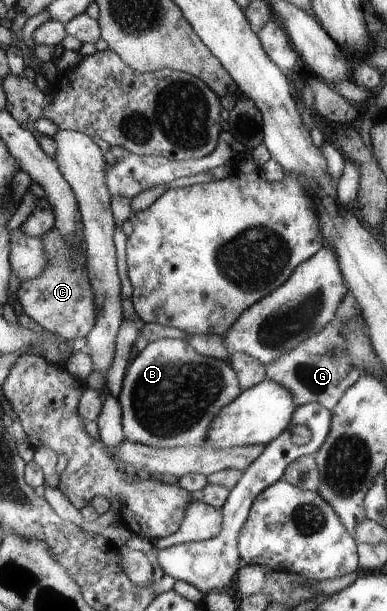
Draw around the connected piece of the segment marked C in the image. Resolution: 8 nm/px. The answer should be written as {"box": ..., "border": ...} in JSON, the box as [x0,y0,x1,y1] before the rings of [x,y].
{"box":[16,229,98,342],"border":[[[50,229],[41,236],[42,244],[46,248],[46,268],[32,280],[21,282],[16,292],[18,304],[21,306],[24,314],[32,318],[38,326],[48,330],[54,335],[58,335],[65,340],[73,342],[76,338],[84,338],[90,330],[93,330],[96,324],[98,311],[96,300],[94,300],[94,289],[90,280],[88,280],[88,270],[86,270],[86,243],[80,238],[80,242],[68,244],[58,230]]]}

